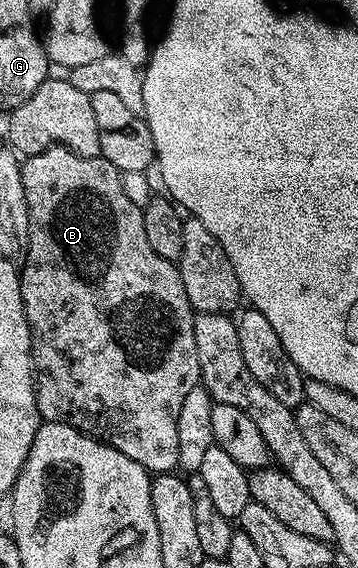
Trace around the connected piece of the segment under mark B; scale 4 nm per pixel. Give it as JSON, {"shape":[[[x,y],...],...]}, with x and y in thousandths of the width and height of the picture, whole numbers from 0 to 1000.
{"shape":[[[145,254],[131,264],[95,275],[70,275],[59,290],[75,370],[84,371],[84,431],[75,433],[56,467],[53,484],[64,539],[92,590],[103,727],[117,741],[184,746],[279,771],[332,792],[332,799],[355,799],[355,806],[388,813],[388,820],[399,820],[422,835],[472,835],[494,824],[500,813],[500,720],[511,715],[511,701],[522,701],[522,694],[534,694],[534,687],[556,681],[561,673],[556,623],[545,616],[545,551],[511,504],[503,470],[486,460],[433,447],[433,438],[411,419],[411,405],[399,400],[399,368],[377,363],[377,356],[366,356],[366,349],[344,342],[338,305],[341,298],[291,271],[223,275],[170,254]]]}

